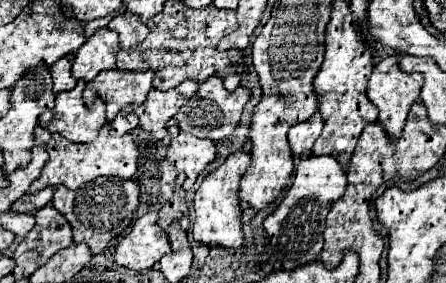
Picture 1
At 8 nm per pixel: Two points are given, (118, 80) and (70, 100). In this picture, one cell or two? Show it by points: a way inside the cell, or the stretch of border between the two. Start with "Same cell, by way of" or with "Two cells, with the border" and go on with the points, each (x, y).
Two cells, with the border (87, 82), (86, 88), (83, 92), (85, 104), (91, 105), (95, 98), (101, 97), (101, 100), (105, 101), (108, 123)

